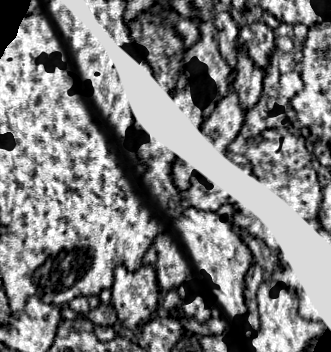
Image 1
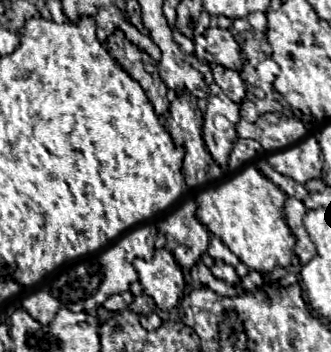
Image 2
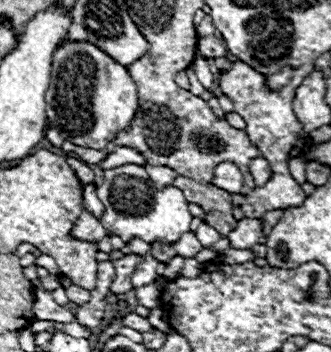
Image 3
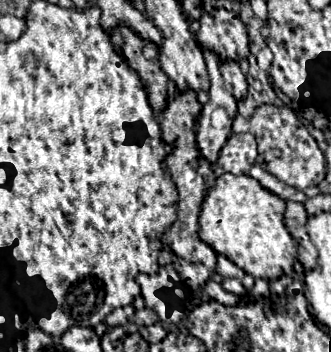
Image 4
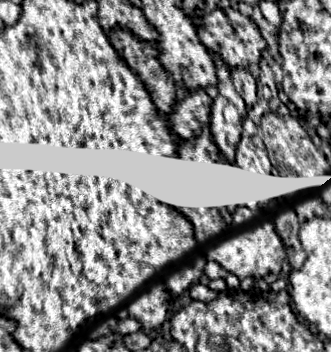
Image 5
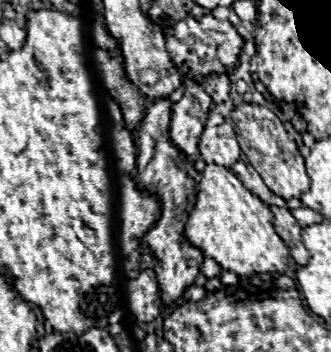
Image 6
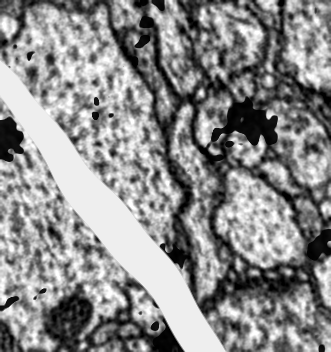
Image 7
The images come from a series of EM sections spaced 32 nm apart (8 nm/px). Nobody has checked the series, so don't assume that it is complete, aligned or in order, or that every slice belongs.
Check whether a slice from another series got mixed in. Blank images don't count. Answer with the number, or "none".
3

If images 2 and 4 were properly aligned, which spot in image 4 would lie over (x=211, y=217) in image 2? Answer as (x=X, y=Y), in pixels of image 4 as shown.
(x=216, y=236)

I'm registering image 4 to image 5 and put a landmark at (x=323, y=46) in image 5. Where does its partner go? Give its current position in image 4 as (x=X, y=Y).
(x=309, y=41)

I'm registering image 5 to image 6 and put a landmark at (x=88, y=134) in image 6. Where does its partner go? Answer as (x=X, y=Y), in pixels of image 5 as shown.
(x=74, y=131)

